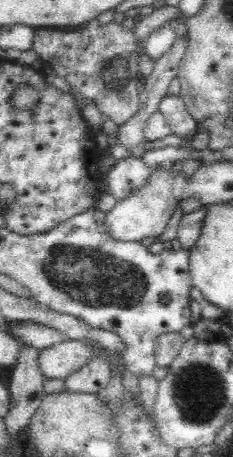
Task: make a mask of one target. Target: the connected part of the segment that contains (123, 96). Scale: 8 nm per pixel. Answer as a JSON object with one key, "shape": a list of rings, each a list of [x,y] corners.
{"shape":[[[95,19],[77,28],[75,31],[62,32],[53,27],[35,32],[33,36],[33,51],[40,61],[45,61],[63,76],[71,86],[81,93],[83,98],[95,105],[103,117],[109,117],[116,124],[127,122],[139,110],[140,97],[137,75],[139,62],[136,39],[133,29],[125,29],[122,24],[110,21],[99,25]]]}

